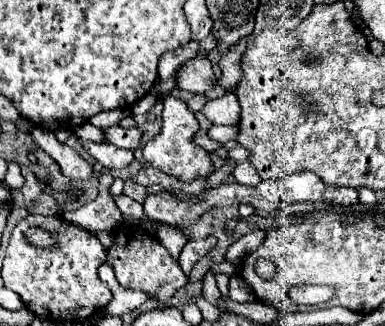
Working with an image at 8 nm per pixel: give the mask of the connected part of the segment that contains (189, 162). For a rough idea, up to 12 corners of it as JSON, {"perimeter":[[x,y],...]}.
{"perimeter":[[166,96],[162,130],[144,144],[150,168],[204,182],[212,154],[194,142],[200,124]]}

